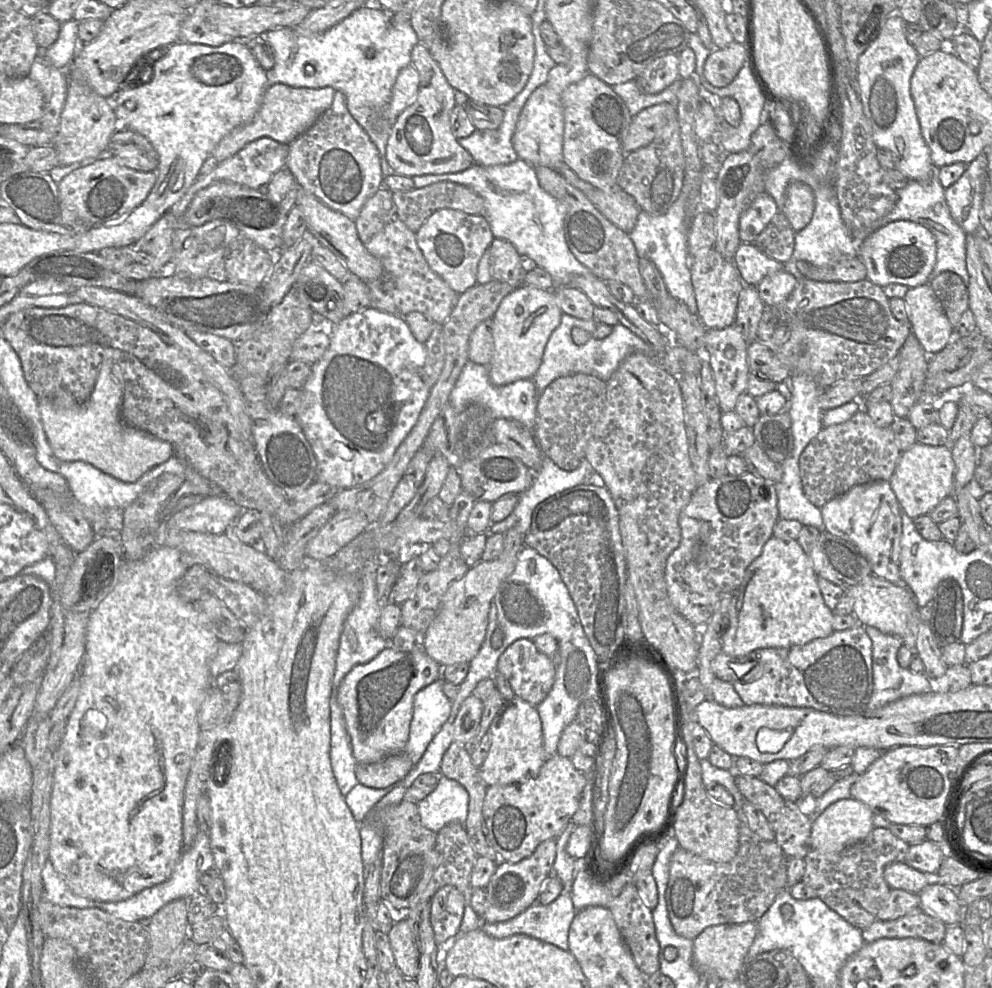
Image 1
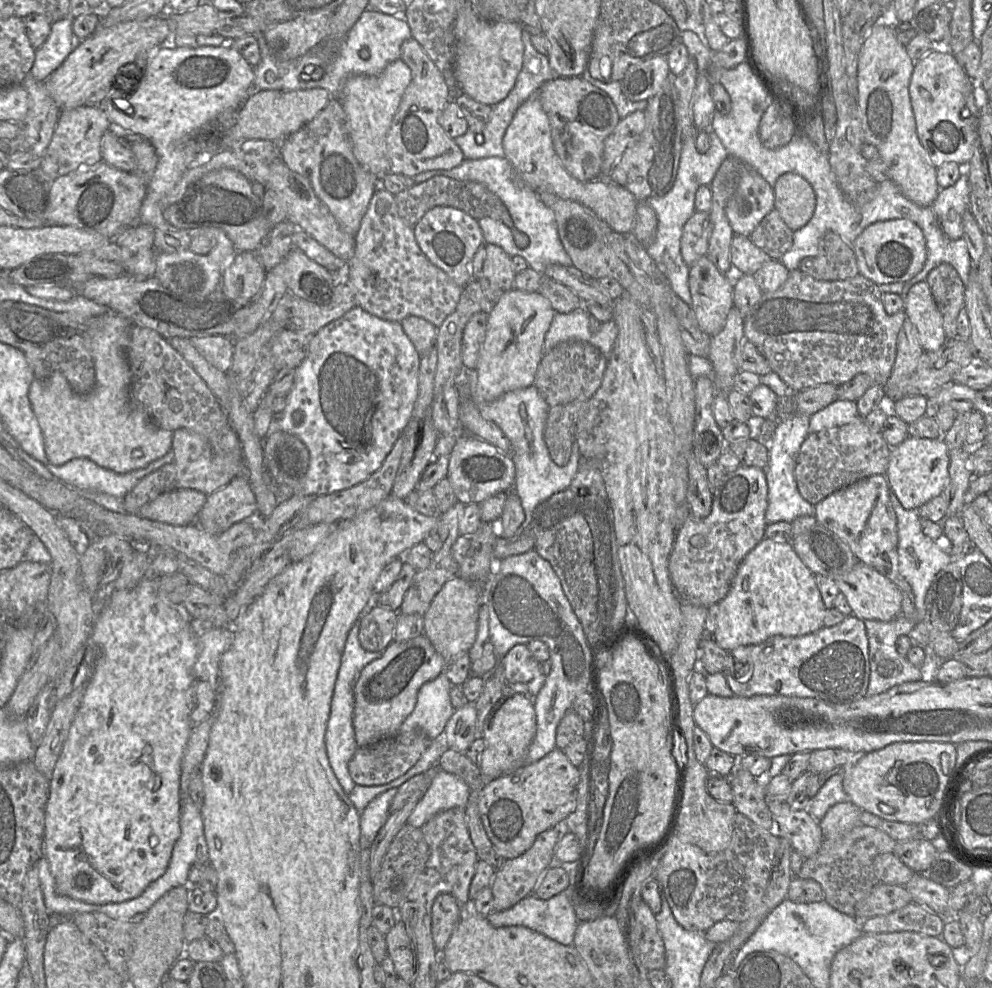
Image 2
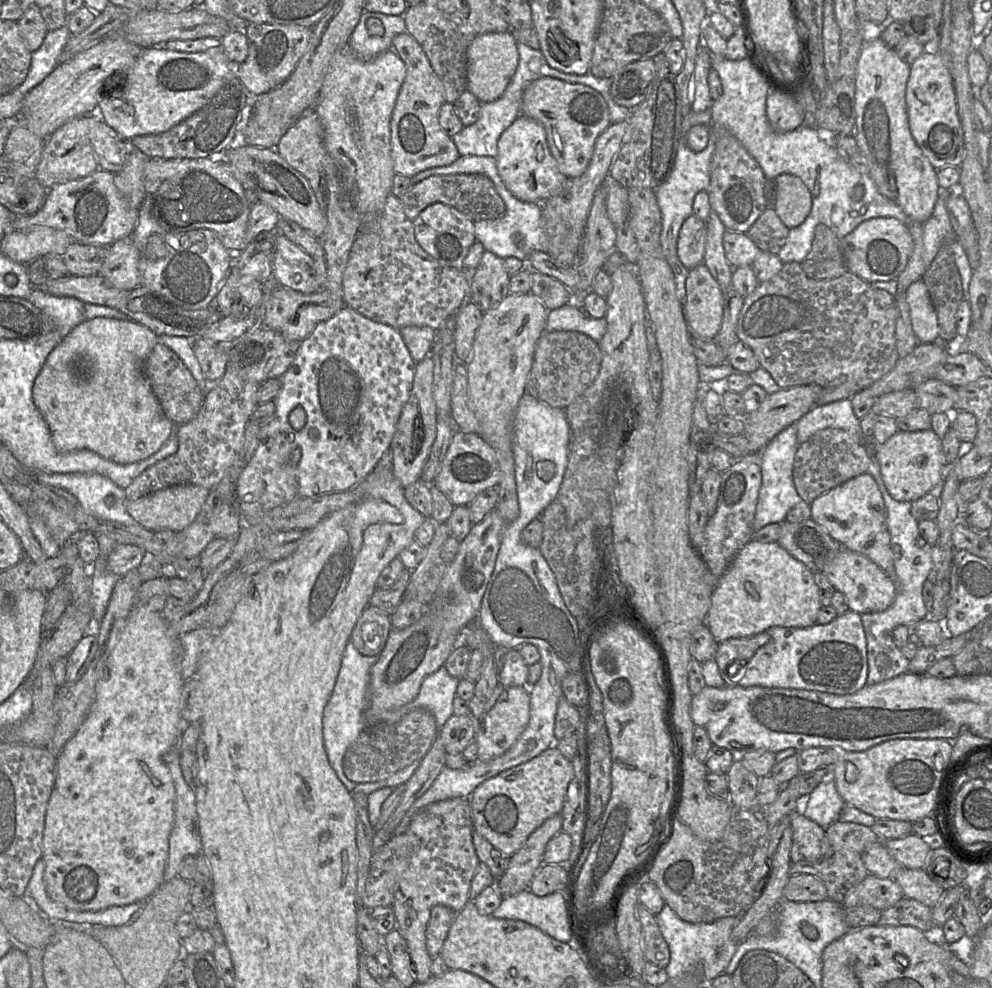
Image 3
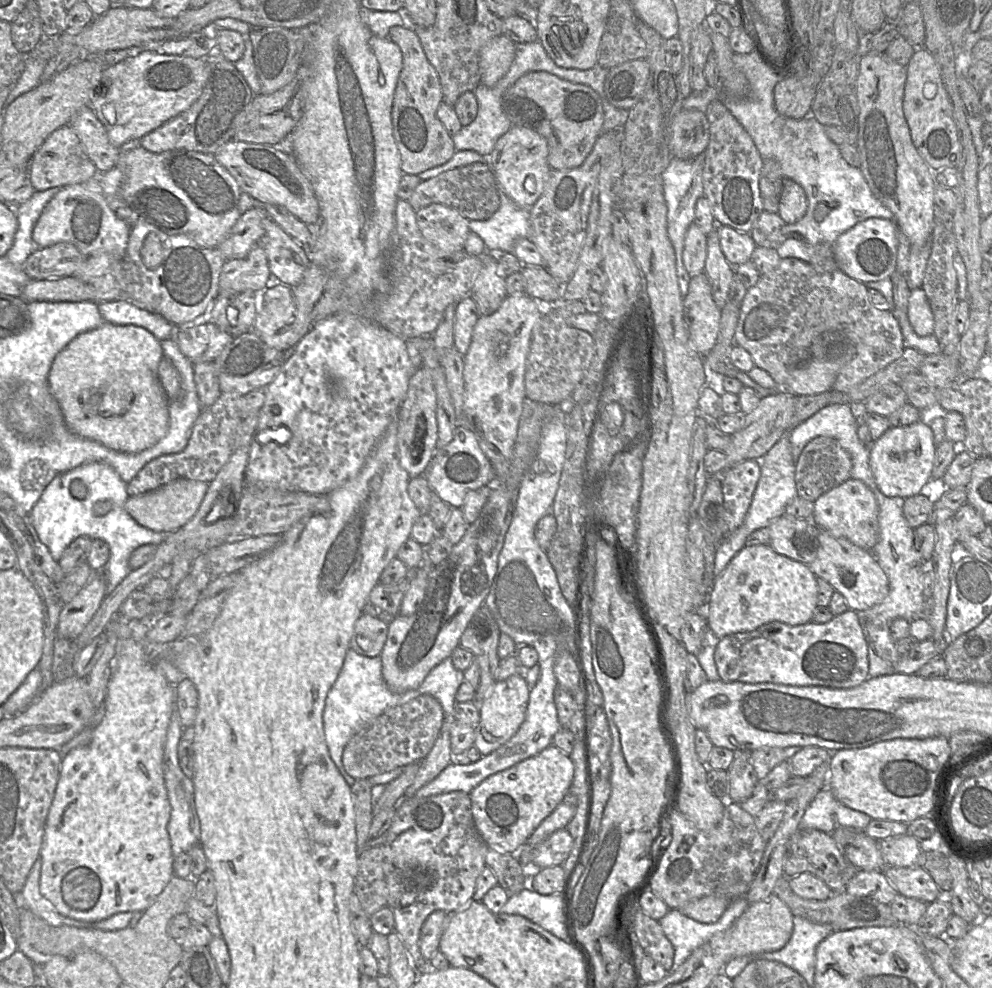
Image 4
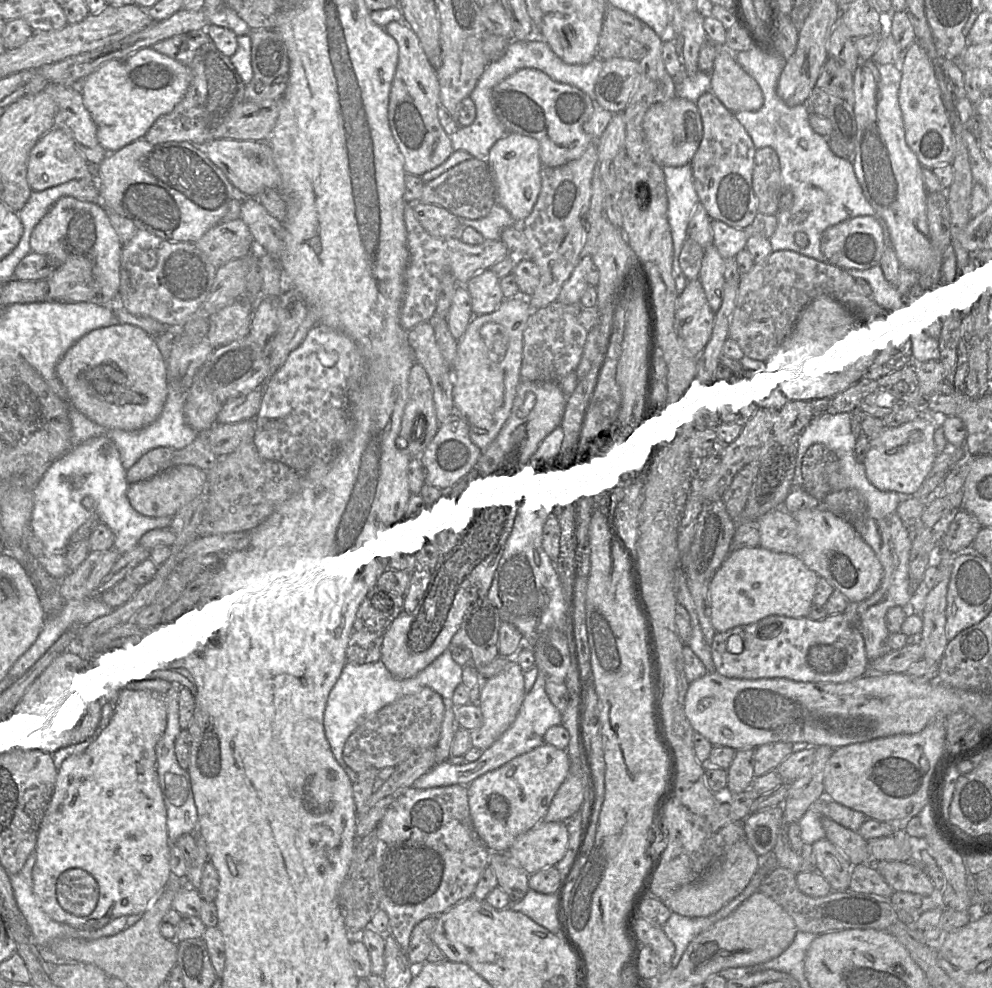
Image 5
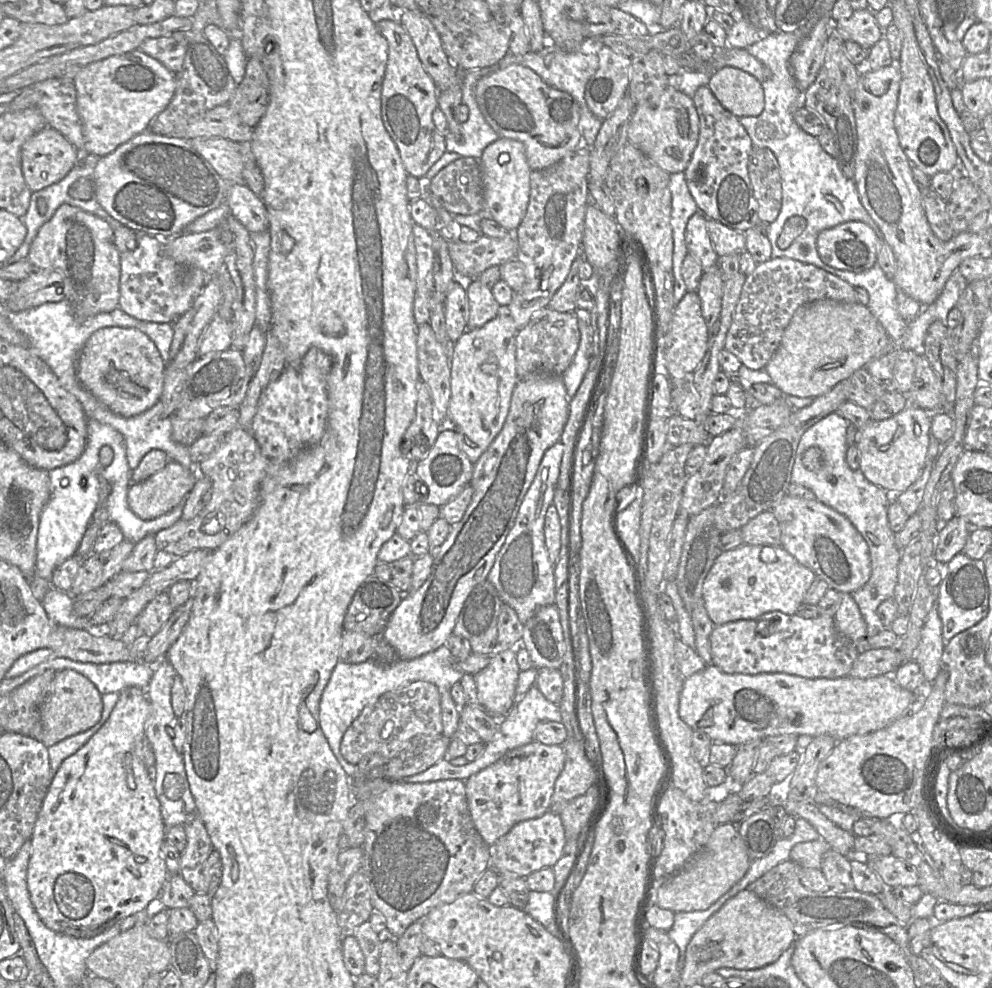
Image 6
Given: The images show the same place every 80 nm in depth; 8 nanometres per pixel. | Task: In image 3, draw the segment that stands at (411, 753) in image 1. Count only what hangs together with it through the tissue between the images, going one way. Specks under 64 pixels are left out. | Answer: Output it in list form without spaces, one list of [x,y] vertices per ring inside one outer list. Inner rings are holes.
[[[443,665],[424,679],[420,691],[413,701],[398,709],[404,715],[417,708],[430,711],[435,717],[439,732],[445,722],[454,715],[453,699],[459,681],[460,679],[451,676]]]

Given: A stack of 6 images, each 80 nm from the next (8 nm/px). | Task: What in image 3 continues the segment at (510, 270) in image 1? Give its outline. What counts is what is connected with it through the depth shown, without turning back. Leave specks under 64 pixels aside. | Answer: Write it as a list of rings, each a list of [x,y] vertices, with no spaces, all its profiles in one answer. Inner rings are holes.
[[[485,250],[478,267],[471,273],[469,299],[487,312],[510,294],[510,277],[503,259]]]

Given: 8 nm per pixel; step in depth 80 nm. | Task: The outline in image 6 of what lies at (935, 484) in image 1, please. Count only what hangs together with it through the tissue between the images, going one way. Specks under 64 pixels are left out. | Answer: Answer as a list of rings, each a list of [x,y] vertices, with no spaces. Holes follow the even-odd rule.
[[[908,406],[885,420],[870,420],[859,429],[855,444],[860,453],[860,470],[872,484],[890,493],[908,489],[921,475],[930,443],[931,419],[918,406]]]

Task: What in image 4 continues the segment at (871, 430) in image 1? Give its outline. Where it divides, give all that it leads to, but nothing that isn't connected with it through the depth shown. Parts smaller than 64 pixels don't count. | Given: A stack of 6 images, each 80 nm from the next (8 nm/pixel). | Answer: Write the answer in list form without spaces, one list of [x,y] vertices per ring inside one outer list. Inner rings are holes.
[[[820,436],[812,439],[803,448],[795,470],[798,495],[814,502],[820,495],[851,477],[852,460],[849,453],[833,438]]]

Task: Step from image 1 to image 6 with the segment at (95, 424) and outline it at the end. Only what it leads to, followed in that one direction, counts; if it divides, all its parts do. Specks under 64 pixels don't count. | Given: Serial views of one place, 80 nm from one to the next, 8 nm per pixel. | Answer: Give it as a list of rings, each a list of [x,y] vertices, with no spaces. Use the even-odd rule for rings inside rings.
[[[107,327],[95,331],[85,342],[77,362],[77,378],[112,412],[123,417],[152,408],[164,388],[166,363],[153,341],[137,328]]]

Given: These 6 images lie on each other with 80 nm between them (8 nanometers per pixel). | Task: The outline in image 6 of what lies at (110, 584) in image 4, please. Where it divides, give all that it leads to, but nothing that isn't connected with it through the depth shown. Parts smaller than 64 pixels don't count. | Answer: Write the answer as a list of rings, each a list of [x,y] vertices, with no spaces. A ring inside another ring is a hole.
[[[95,419],[88,420],[86,445],[81,456],[72,463],[48,471],[51,495],[40,514],[36,537],[35,573],[39,577],[51,581],[55,568],[77,553],[89,520],[99,504],[100,481],[106,481],[111,487],[106,501],[108,521],[117,524],[124,539],[134,544],[147,535],[173,526],[181,518],[188,496],[171,511],[155,519],[137,517],[127,503],[131,471],[123,435],[110,425]]]

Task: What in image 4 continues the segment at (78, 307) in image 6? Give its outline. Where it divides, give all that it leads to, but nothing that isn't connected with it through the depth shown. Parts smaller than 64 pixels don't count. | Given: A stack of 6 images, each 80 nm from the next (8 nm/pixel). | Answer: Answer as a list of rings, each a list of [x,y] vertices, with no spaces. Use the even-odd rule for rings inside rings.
[[[92,178],[85,183],[60,189],[39,216],[32,231],[32,240],[37,248],[66,242],[86,257],[105,253],[115,260],[124,261],[131,229],[110,209],[96,178]]]

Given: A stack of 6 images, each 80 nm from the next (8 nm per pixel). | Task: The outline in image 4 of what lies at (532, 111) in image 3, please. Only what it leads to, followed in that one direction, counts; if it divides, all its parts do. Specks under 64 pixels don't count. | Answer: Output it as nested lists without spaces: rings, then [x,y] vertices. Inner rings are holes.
[[[543,71],[528,72],[503,94],[503,109],[512,123],[543,136],[548,146],[548,164],[553,170],[580,166],[602,133],[604,113],[601,97],[590,87],[572,83]]]

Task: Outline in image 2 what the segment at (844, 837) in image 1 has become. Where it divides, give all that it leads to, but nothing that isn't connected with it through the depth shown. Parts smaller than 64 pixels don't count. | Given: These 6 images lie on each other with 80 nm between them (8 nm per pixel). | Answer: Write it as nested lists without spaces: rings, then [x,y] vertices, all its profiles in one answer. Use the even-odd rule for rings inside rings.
[[[849,800],[830,807],[824,817],[818,821],[824,839],[838,838],[857,825],[861,825],[861,811]]]

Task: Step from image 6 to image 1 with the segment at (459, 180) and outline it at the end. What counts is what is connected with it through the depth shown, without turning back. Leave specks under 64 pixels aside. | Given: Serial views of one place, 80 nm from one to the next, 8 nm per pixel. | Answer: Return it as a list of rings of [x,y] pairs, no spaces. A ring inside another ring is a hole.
[[[441,181],[422,188],[413,188],[408,191],[395,191],[392,193],[394,203],[397,207],[397,214],[400,220],[414,233],[423,223],[437,210],[450,208],[460,210],[471,215],[483,215],[485,210],[484,200],[467,186]]]

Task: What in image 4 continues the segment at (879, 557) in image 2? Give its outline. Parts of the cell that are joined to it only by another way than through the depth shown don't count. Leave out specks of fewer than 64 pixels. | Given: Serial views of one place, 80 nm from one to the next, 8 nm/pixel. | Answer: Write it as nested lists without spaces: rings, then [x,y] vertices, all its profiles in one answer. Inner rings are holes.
[[[849,478],[814,501],[811,520],[835,537],[848,539],[853,544],[871,551],[879,539],[879,508],[872,490],[862,481]]]

